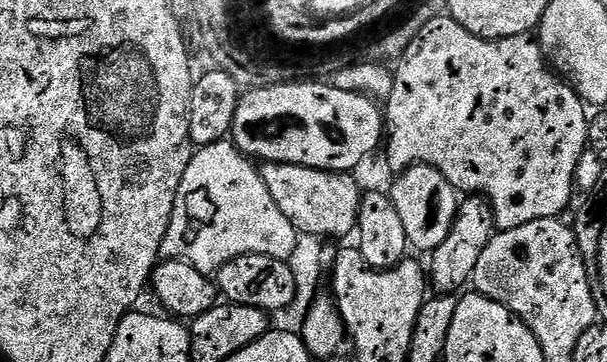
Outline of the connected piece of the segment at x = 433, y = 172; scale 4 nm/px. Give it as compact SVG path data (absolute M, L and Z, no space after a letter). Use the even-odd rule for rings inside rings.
M429 165L410 166L397 178L393 188L389 190L389 195L399 213L403 228L406 229L410 247L426 254L437 250L450 235L457 218L458 191L438 169Z

